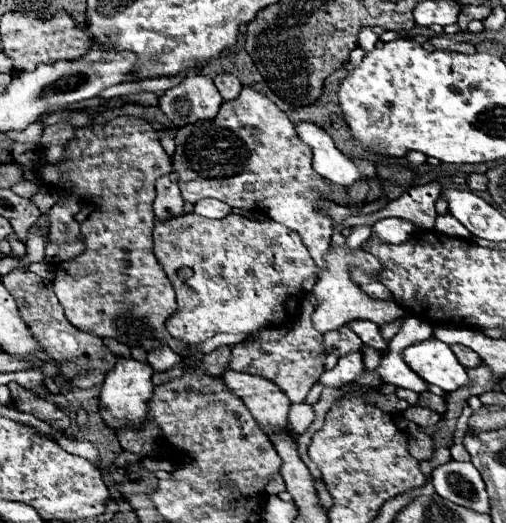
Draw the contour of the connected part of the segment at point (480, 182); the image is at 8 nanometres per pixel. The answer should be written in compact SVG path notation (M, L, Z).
M470 173L468 179L466 179L466 183L468 183L468 187L474 189L474 191L484 191L488 179L486 179L484 175L480 175L480 173Z

